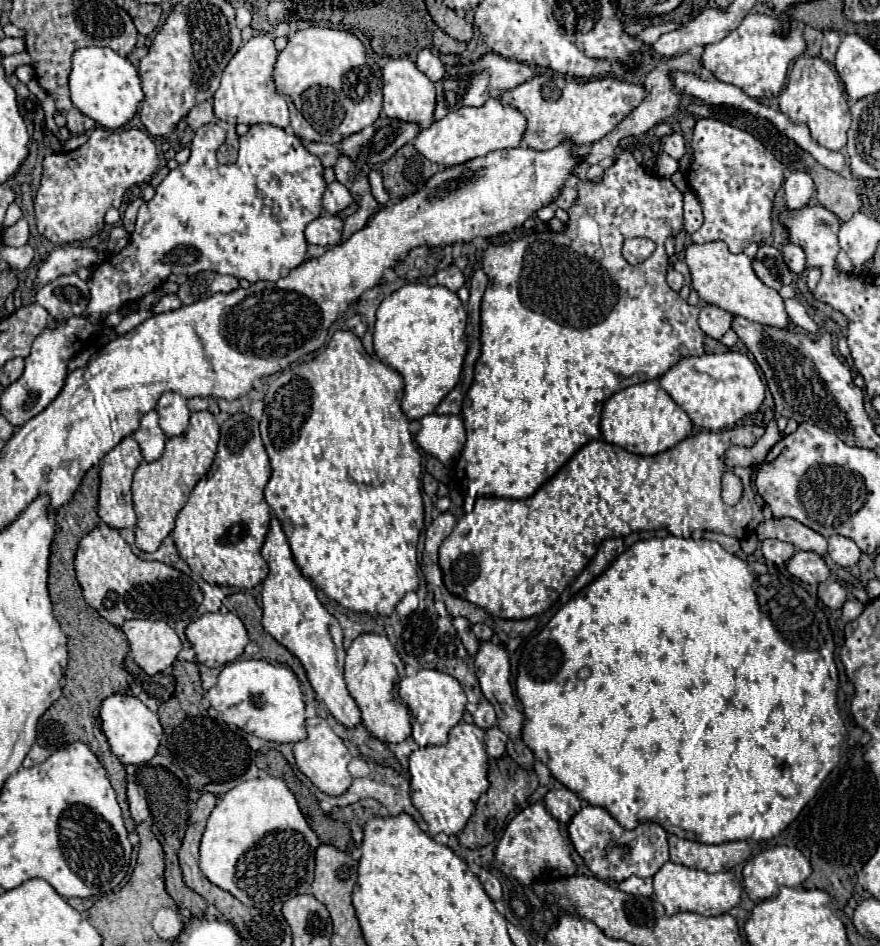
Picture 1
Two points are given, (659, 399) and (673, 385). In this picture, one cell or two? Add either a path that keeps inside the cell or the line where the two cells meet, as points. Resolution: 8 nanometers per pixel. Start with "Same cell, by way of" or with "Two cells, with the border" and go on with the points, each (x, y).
Two cells, with the border (659, 380), (660, 387), (686, 411), (693, 425)

